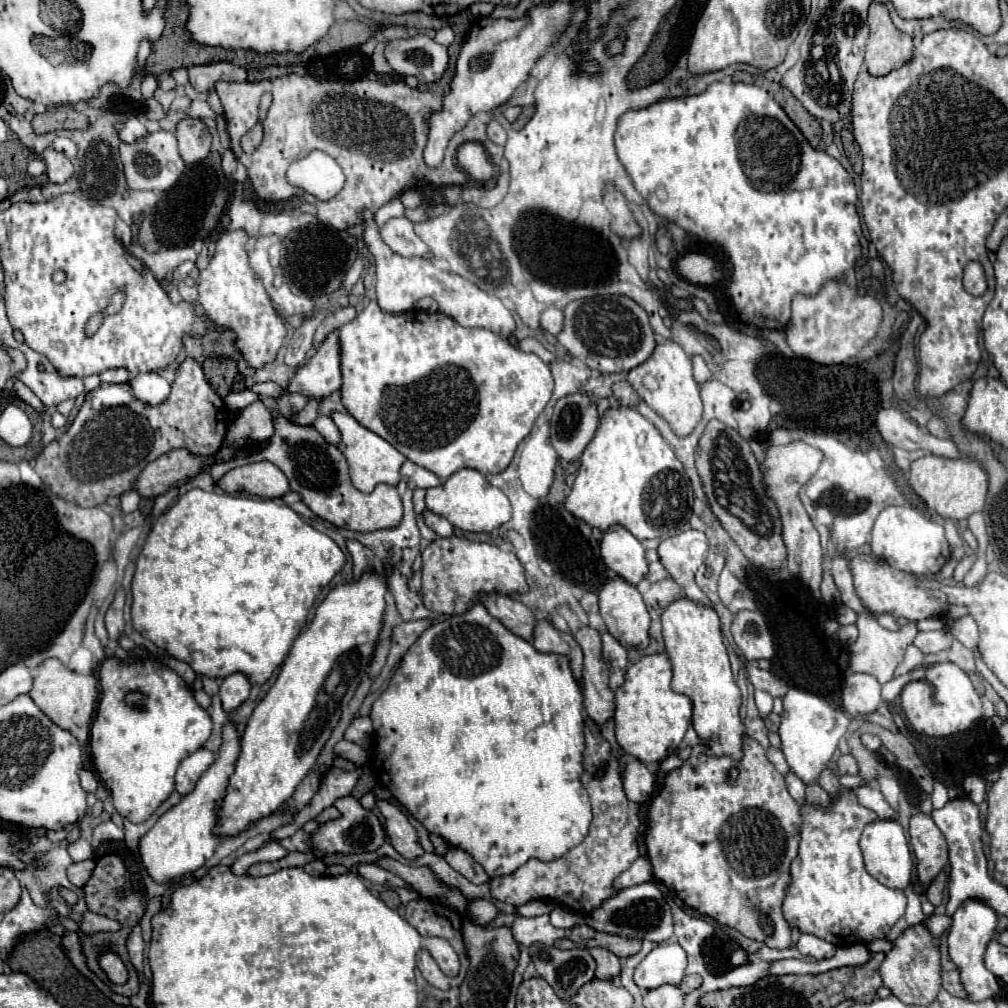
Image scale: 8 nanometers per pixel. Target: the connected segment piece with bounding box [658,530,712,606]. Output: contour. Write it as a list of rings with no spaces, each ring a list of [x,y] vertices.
[[[684,530],[660,542],[658,556],[668,574],[682,586],[686,598],[712,606],[706,594],[696,586],[694,574],[708,552],[708,538],[700,530]]]

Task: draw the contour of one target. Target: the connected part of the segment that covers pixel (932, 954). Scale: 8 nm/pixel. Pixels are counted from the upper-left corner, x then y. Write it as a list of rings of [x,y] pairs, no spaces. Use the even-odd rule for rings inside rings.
[[[924,922],[914,924],[906,928],[894,942],[892,950],[886,954],[882,966],[880,966],[880,976],[886,988],[892,990],[896,998],[900,998],[904,1004],[918,1004],[918,1006],[928,1006],[930,1002],[936,1000],[936,994],[940,990],[940,974],[942,974],[942,964],[940,964],[940,950],[934,944],[934,938],[930,930],[926,928]]]

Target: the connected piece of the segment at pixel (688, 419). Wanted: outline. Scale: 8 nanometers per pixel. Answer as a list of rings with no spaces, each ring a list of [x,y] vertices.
[[[674,340],[658,342],[652,356],[640,366],[630,370],[628,382],[634,386],[640,398],[672,426],[676,436],[688,436],[700,422],[702,418],[700,388],[698,382],[694,380],[688,354]]]

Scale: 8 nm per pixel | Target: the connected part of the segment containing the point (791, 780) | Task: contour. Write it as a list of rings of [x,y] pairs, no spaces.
[[[790,770],[786,776],[784,776],[784,780],[786,780],[786,786],[788,786],[788,792],[792,794],[792,798],[796,800],[796,802],[804,802],[806,798],[804,798],[804,782]]]

